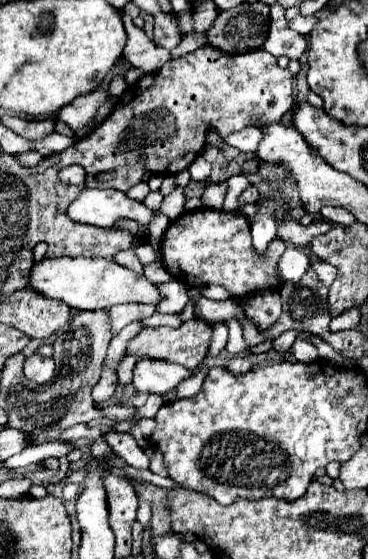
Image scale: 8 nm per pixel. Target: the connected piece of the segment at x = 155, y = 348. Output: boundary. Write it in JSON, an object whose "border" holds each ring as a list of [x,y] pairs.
{"border":[[[203,319],[185,321],[181,327],[147,327],[137,337],[133,337],[127,345],[125,355],[133,355],[137,359],[161,359],[183,365],[189,371],[195,371],[197,365],[203,361],[207,347],[211,341],[211,325]]]}

